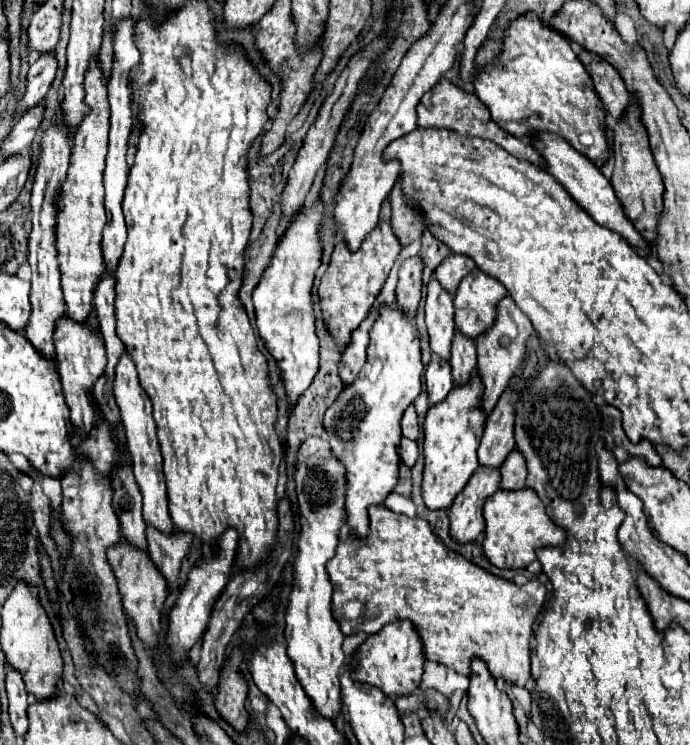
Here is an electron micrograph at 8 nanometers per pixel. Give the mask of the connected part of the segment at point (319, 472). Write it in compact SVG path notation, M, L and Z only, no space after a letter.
M309 437L299 443L297 449L297 461L295 461L295 491L297 491L297 507L299 507L299 541L297 541L297 557L293 561L293 587L289 595L289 605L285 611L285 639L287 639L287 657L293 661L297 681L305 689L307 697L311 699L313 707L323 715L335 721L341 713L341 683L339 675L345 669L345 653L341 649L343 645L343 633L339 629L339 623L331 615L331 581L327 577L325 565L327 561L335 555L337 543L339 543L339 531L345 525L347 513L345 513L345 489L347 489L347 479L345 479L345 469L341 461L333 455L331 445L325 439L319 437Z

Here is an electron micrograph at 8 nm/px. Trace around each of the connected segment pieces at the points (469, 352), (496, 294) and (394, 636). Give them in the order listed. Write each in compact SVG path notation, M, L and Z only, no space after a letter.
M455 337L449 365L451 365L453 383L465 385L475 371L475 345L471 345L471 341L463 341L463 337Z
M475 267L463 277L455 293L455 329L469 339L487 333L495 321L495 307L505 295L507 289L499 281L483 275Z
M393 621L385 625L379 633L369 635L353 653L355 665L351 677L359 683L373 685L381 689L387 697L409 695L419 689L423 677L423 649L419 649L419 637L415 637L415 629L407 625L407 621Z

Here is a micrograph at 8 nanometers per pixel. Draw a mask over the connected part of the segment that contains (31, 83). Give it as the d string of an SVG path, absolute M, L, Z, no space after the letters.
M47 53L47 57L39 57L31 67L29 67L29 73L27 73L27 89L25 89L25 95L23 99L17 103L17 109L15 113L21 115L25 113L27 109L35 107L39 101L43 101L53 77L55 77L55 71L57 71L57 61L55 61L55 55L53 53Z

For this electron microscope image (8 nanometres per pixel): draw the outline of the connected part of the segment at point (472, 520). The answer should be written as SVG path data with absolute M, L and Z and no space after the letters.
M477 469L449 509L449 535L457 543L473 543L483 533L483 501L499 489L499 469Z

